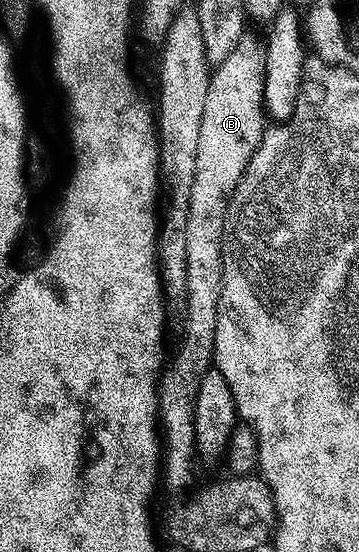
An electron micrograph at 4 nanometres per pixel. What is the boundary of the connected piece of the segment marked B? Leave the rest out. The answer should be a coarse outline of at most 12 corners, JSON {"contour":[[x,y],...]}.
{"contour":[[265,45],[209,75],[186,227],[184,340],[158,381],[162,484],[196,463],[234,190],[261,144]]}

